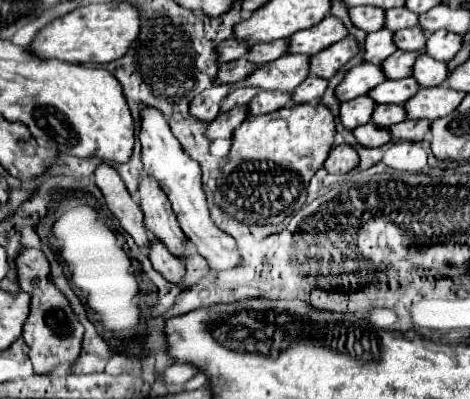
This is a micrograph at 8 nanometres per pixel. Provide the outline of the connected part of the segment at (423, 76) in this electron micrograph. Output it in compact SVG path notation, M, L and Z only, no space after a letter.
M419 55L411 77L419 83L419 87L435 87L445 81L447 63L437 63L437 59L429 59L429 55Z

